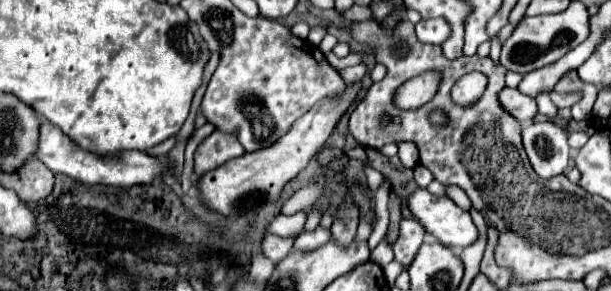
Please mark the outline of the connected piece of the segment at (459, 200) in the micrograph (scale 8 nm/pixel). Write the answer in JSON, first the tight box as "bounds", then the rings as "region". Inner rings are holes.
{"bounds":[447,187,471,211],"region":[[[447,187],[447,195],[449,195],[461,209],[471,211],[471,201],[469,201],[469,197],[467,197],[459,187]]]}

